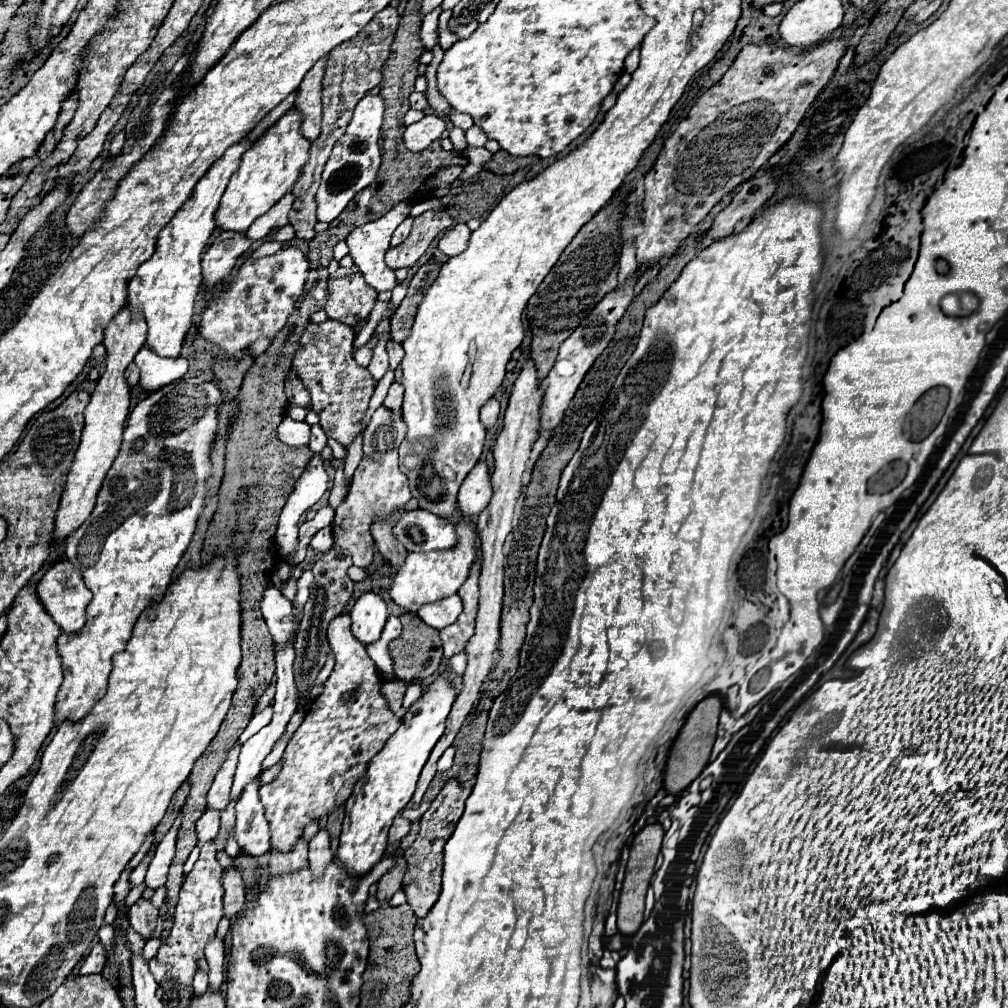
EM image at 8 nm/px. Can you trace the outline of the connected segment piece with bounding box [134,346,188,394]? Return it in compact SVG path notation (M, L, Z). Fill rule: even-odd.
M146 346L136 354L134 362L140 368L138 386L146 394L156 392L158 388L162 388L174 380L180 380L188 372L188 360L184 360L184 358L160 358Z

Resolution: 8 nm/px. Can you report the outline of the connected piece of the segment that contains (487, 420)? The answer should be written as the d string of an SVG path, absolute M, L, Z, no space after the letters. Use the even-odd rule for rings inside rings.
M490 398L490 400L482 406L482 410L480 410L480 422L482 422L486 428L490 428L490 426L496 424L498 414L500 414L500 404L498 404L496 398Z

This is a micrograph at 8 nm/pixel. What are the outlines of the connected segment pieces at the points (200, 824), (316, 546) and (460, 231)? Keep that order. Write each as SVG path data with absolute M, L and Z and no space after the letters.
M206 810L204 816L196 822L196 832L198 832L198 844L202 846L208 840L214 840L216 832L220 826L220 812L218 810Z
M328 526L328 528L322 528L322 530L312 538L310 548L312 548L314 554L320 554L320 552L328 550L332 544L334 544L334 540L332 540L332 530L330 530L330 526Z
M456 224L442 236L438 250L446 256L458 256L460 252L466 250L468 240L470 240L470 228L466 224Z

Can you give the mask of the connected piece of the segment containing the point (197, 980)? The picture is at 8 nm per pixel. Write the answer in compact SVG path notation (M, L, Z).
M199 970L194 976L192 987L194 995L202 996L208 988L208 972Z

